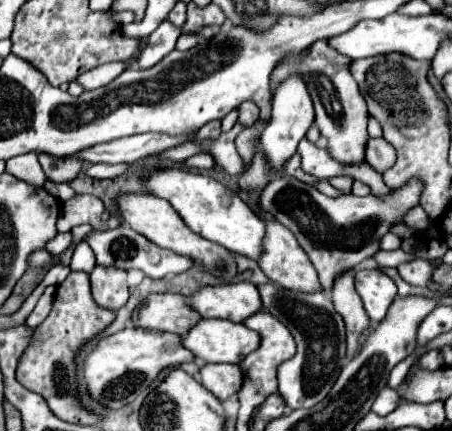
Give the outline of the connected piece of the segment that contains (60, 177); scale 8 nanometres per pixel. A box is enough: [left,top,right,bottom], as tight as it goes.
[39,153,81,183]

